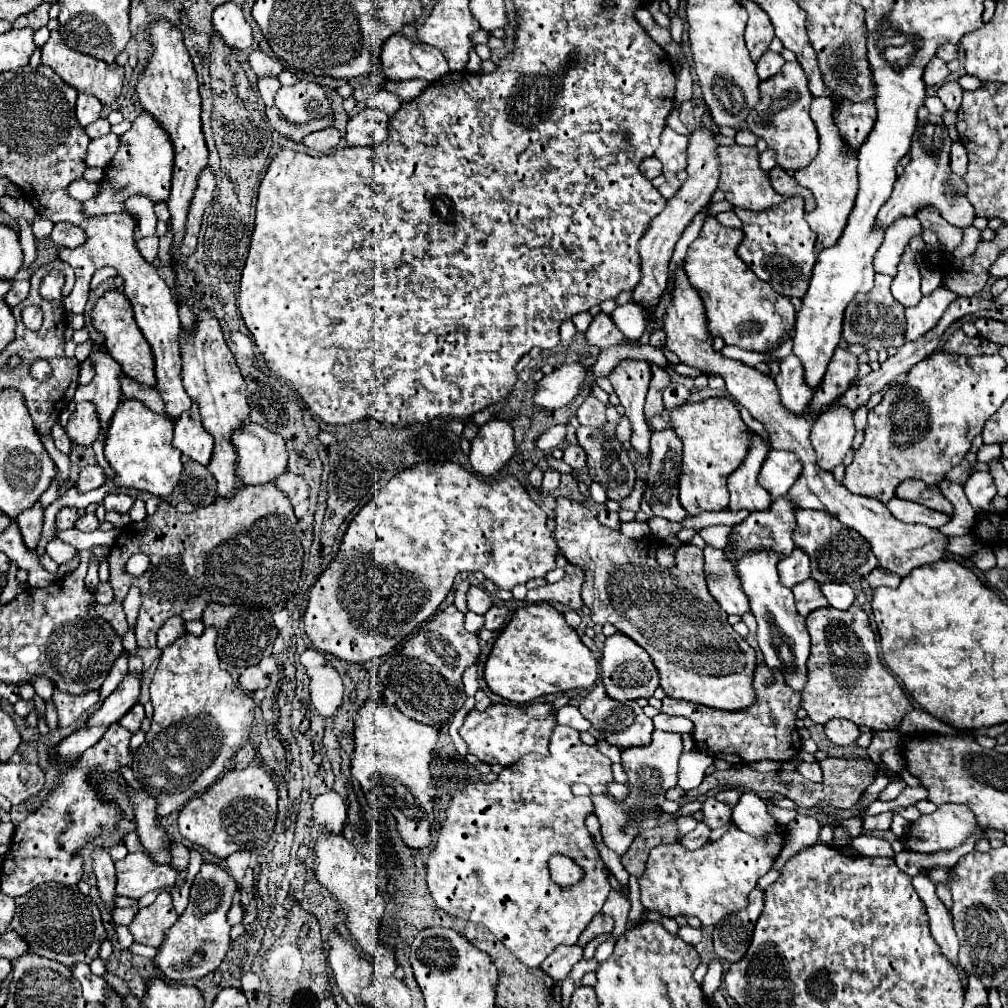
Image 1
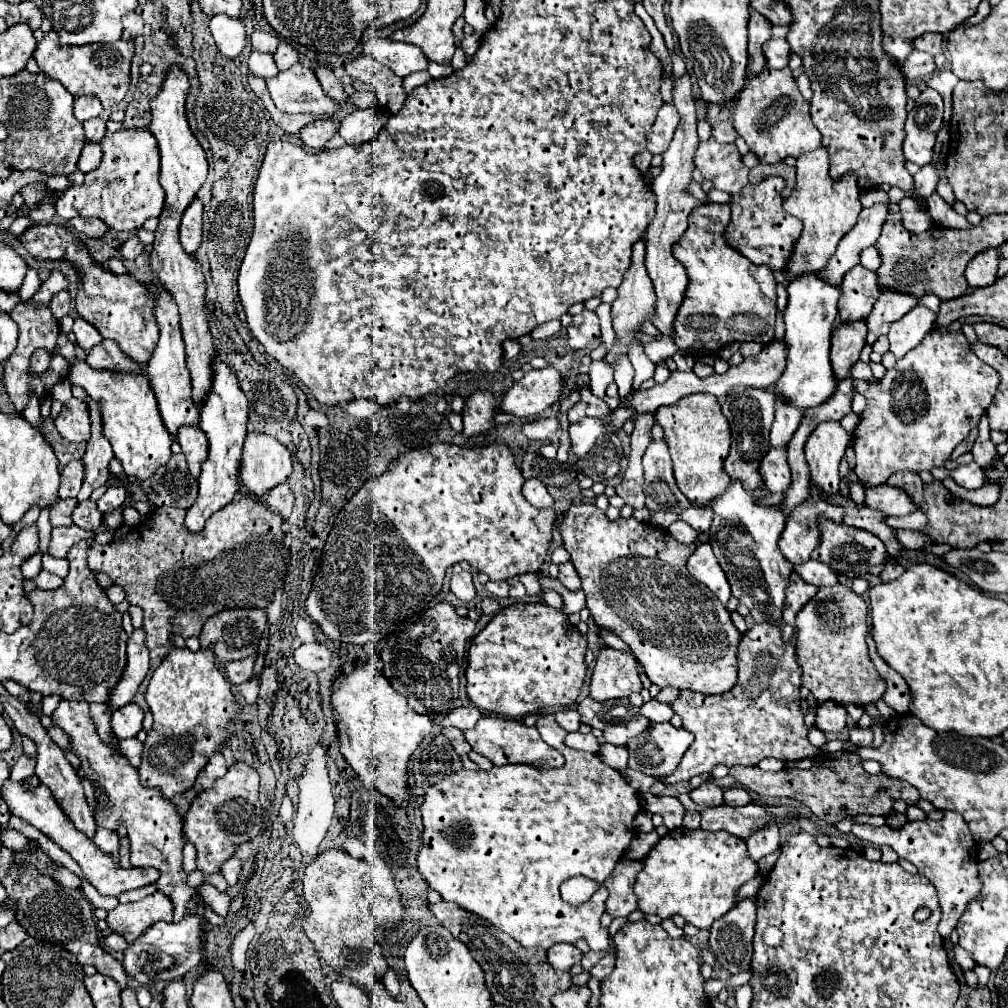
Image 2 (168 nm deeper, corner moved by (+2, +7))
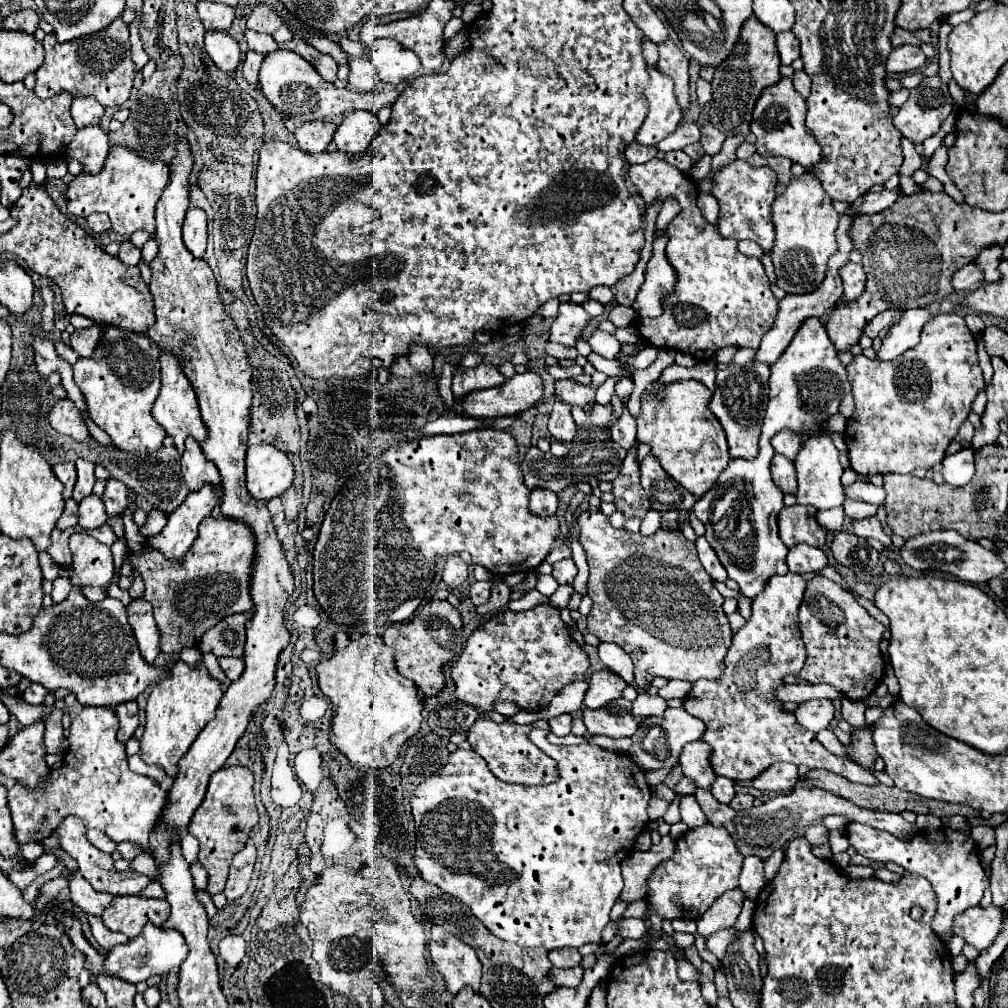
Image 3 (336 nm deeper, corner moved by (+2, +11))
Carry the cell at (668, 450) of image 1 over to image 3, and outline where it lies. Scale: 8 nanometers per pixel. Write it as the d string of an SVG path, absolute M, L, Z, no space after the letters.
M650 455L640 463L640 483L656 511L690 511L696 503L696 497L664 473L660 463L656 463Z

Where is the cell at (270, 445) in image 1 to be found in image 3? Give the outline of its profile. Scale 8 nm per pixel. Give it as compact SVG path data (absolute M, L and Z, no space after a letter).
M254 445L246 453L246 487L258 501L280 497L294 479L292 461L274 447Z

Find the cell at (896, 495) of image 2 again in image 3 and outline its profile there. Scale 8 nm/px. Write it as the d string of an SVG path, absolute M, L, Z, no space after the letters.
M866 481L850 483L848 487L844 487L844 493L846 493L846 497L850 497L854 501L866 501L866 503L874 503L874 505L880 505L886 497L884 489L874 487L872 483L866 483Z

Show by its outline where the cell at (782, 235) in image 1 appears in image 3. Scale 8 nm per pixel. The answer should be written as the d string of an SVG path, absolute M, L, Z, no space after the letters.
M736 159L734 163L722 167L712 179L712 195L718 199L718 231L730 239L752 239L764 251L772 249L774 227L770 219L770 205L776 197L776 173L770 167L752 167L746 161Z

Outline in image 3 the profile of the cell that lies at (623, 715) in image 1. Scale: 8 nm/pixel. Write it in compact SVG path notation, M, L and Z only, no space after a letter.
M614 699L602 709L586 709L582 713L582 721L590 735L606 735L606 737L632 737L638 729L640 719L636 719L630 711L630 701Z

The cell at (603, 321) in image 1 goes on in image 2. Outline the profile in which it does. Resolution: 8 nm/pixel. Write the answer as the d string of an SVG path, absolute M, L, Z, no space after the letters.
M584 309L574 317L574 323L568 327L568 345L572 349L586 349L588 345L598 343L600 339L600 323L594 311Z

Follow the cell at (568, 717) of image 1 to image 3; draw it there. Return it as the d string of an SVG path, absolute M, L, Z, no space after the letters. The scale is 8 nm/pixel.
M560 715L560 717L554 717L548 721L550 723L550 731L558 737L564 737L570 733L570 727L572 727L572 717L570 715Z

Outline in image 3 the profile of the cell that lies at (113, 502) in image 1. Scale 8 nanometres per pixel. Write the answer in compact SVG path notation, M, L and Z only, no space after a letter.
M108 479L106 481L106 491L104 491L104 505L110 517L122 517L122 513L128 509L130 505L130 497L128 497L128 487L116 479Z

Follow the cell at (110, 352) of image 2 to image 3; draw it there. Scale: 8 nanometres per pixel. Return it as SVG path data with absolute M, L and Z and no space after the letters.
M92 325L86 329L76 329L70 335L70 347L80 357L88 357L88 355L92 355L92 347L96 347L96 343L100 341L100 335L102 335L102 331L98 325Z

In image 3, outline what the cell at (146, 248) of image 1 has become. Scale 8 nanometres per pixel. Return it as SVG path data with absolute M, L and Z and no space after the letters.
M124 241L124 243L120 243L118 259L120 259L124 265L134 267L134 265L138 265L138 261L140 261L140 249L136 249L130 241Z

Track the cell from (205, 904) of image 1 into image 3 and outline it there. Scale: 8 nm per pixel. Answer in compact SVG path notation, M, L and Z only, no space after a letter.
M148 923L136 939L108 951L104 959L104 973L136 985L140 981L146 981L152 975L166 975L170 969L180 967L180 963L184 961L184 955L188 955L186 949L188 947L184 943L184 937L178 931L164 931L162 927L154 927L152 923Z

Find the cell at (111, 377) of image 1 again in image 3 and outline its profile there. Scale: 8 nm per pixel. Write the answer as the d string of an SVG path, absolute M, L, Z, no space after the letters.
M88 461L76 463L76 471L78 471L78 481L76 481L72 499L74 499L76 503L80 503L84 497L92 495L92 487L94 487L94 483L96 483L96 477L94 477L94 465L88 463Z

